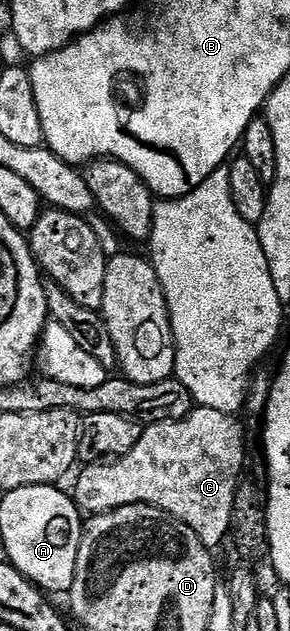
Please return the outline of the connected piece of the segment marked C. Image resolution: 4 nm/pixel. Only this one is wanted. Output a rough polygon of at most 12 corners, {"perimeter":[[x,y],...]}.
{"perimeter":[[193,407],[79,469],[84,514],[131,504],[229,539],[244,472],[235,415]]}

